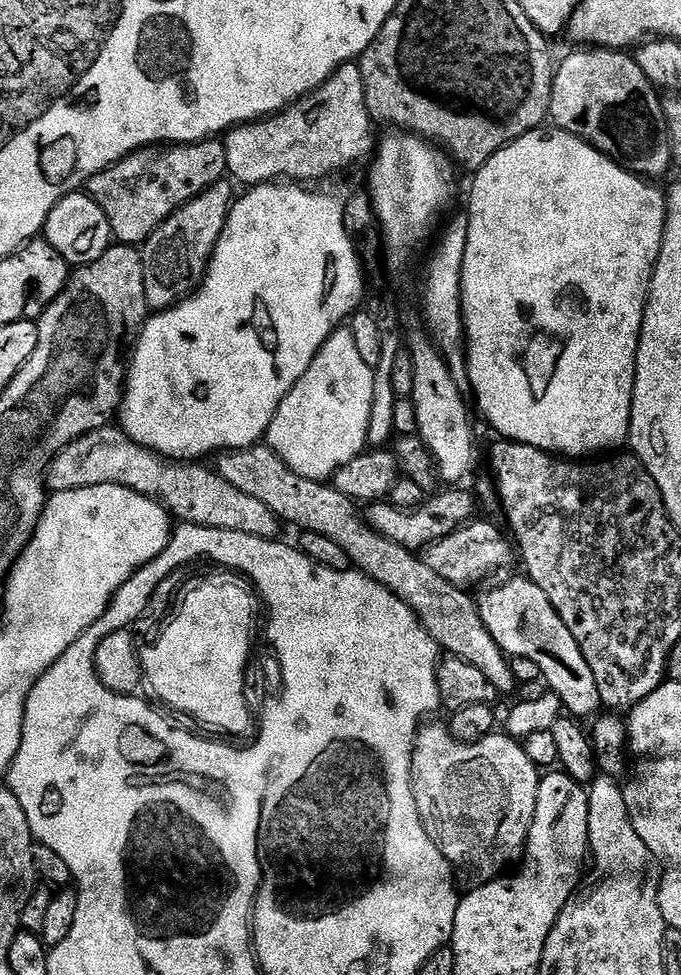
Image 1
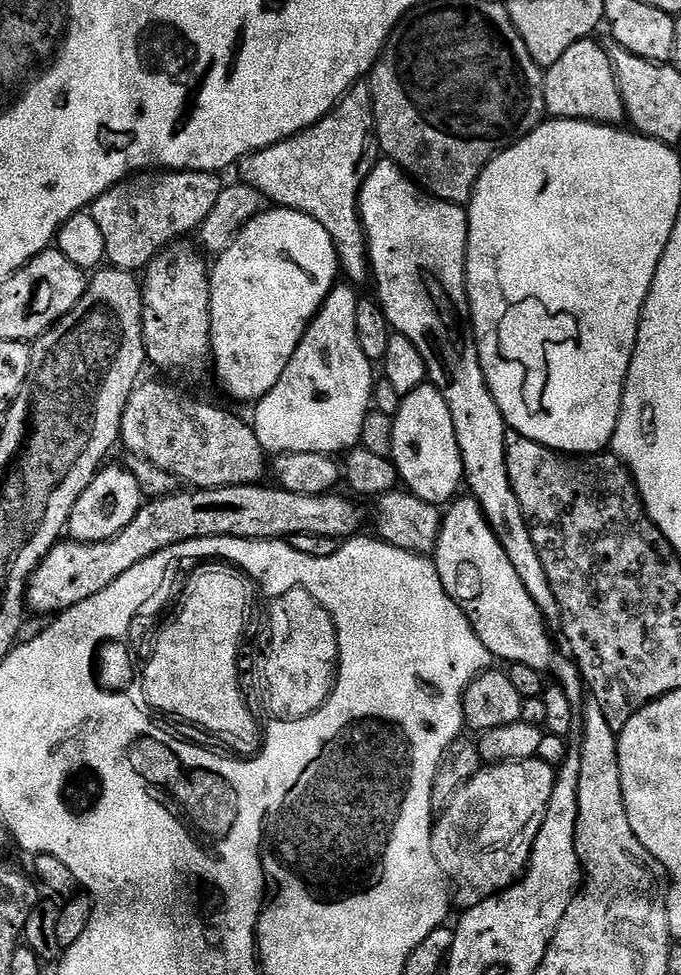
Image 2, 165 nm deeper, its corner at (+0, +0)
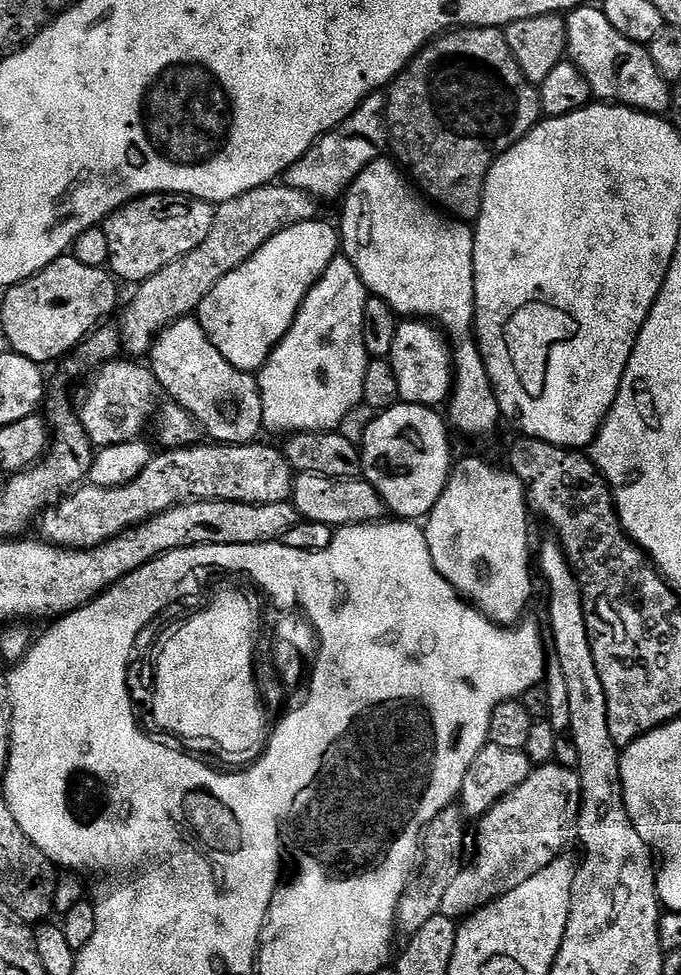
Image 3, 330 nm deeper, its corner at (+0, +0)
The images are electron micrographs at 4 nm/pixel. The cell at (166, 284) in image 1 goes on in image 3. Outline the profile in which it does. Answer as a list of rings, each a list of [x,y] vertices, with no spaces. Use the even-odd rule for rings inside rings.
[[[181,316],[166,325],[152,343],[150,367],[163,395],[171,403],[185,408],[209,441],[250,444],[259,437],[256,435],[262,432],[264,419],[257,377],[230,366],[230,362],[218,354],[218,346],[210,342],[206,330],[202,330],[199,319]]]

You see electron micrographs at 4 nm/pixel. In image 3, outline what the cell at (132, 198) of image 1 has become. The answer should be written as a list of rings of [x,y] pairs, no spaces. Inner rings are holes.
[[[156,192],[153,196],[139,196],[138,199],[124,204],[118,211],[111,212],[102,225],[110,245],[107,267],[117,281],[129,280],[132,286],[139,286],[154,274],[158,274],[158,270],[170,266],[170,262],[190,254],[190,250],[206,242],[215,217],[216,208],[213,205],[193,196],[180,196],[176,192]]]

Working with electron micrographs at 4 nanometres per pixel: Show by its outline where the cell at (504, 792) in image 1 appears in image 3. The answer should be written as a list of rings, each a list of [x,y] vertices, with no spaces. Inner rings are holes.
[[[555,762],[533,767],[531,774],[510,794],[506,794],[492,807],[485,816],[479,817],[476,828],[476,857],[467,865],[466,870],[458,874],[458,878],[448,887],[442,897],[440,915],[463,921],[465,918],[484,908],[490,902],[510,894],[522,882],[530,882],[538,870],[546,870],[550,862],[554,862],[565,851],[571,840],[577,839],[576,827],[580,821],[580,777],[571,768],[564,768]]]

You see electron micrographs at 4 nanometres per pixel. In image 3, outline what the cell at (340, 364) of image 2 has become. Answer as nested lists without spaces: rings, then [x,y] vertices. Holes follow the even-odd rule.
[[[338,254],[330,266],[326,266],[320,281],[301,302],[288,333],[268,355],[268,361],[260,365],[258,383],[262,398],[262,418],[267,431],[280,431],[283,434],[330,432],[339,429],[356,404],[363,401],[362,382],[366,379],[366,366],[370,357],[366,342],[362,342],[362,310],[366,310],[369,295],[362,278],[358,278],[358,270],[354,270],[344,255]]]

